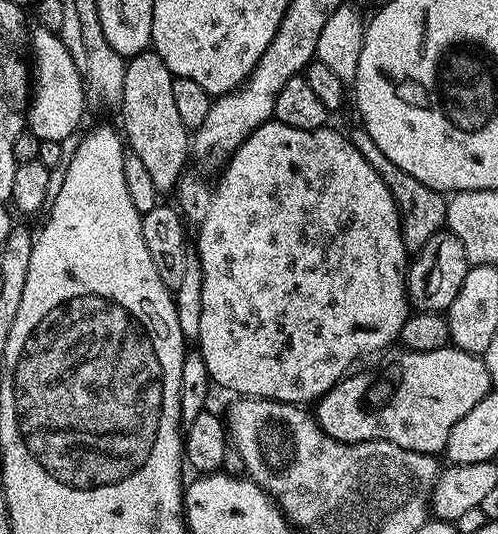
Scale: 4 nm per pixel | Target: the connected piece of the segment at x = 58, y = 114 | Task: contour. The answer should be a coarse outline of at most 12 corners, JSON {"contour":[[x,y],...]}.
{"contour":[[57,32],[28,33],[28,129],[65,142],[88,109],[86,82]]}

